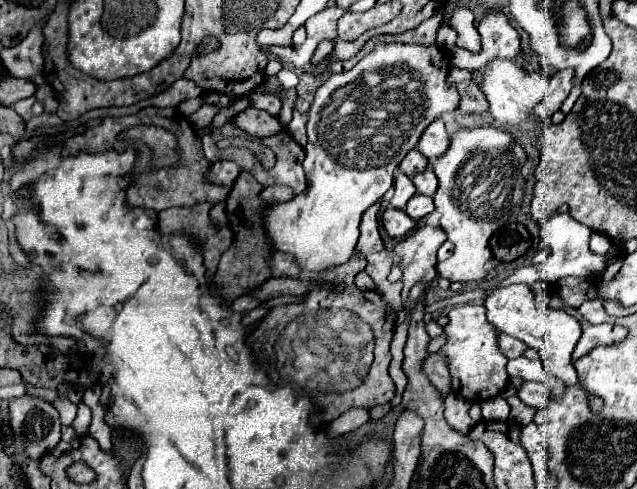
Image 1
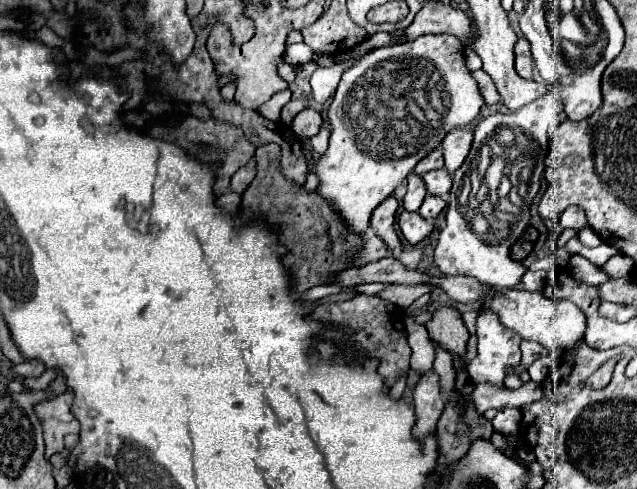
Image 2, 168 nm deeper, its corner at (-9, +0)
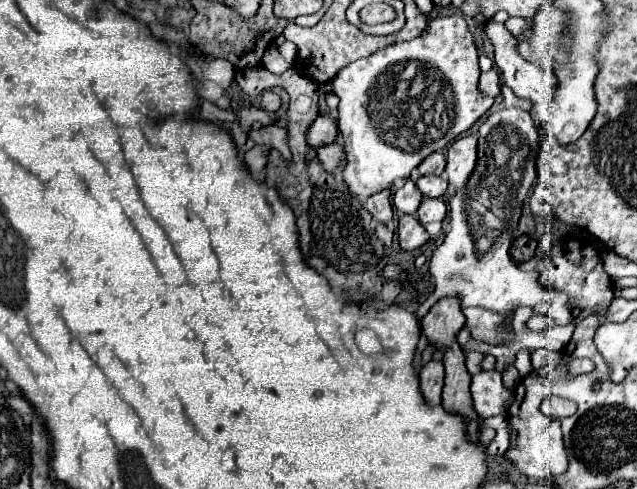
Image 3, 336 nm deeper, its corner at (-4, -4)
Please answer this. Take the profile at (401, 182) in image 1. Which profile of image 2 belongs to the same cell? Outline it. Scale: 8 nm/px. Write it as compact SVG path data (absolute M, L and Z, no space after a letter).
M412 172L408 176L408 192L406 192L404 200L402 200L402 206L408 212L418 212L420 204L424 202L424 198L426 198L426 184L424 184L424 180L420 176L416 176Z

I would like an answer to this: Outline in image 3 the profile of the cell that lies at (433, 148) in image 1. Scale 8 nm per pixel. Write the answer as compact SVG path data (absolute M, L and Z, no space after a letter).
M463 136L455 140L447 152L445 174L449 184L453 184L455 188L461 188L467 176L471 174L471 170L475 168L475 160L477 160L477 138Z

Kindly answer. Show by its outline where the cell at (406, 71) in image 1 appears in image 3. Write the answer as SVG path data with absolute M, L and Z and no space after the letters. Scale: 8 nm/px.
M461 16L433 18L429 20L427 36L391 44L341 68L331 84L339 96L337 126L343 136L345 162L335 170L335 174L343 178L349 192L355 198L367 200L369 196L391 188L397 178L409 178L409 172L429 154L443 150L473 122L477 122L493 104L493 98L483 96L477 90L479 74L475 40L469 32L467 20Z

